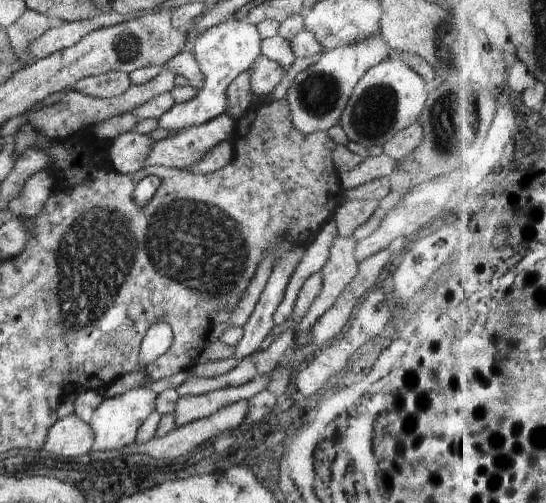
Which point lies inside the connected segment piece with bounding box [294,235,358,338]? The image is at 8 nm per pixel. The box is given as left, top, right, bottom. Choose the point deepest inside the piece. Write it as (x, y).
(342, 266)

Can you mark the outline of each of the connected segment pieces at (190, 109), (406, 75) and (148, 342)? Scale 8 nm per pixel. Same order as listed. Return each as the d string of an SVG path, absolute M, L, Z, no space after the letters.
M234 18L220 22L212 28L208 28L206 32L202 32L199 38L196 38L191 53L199 64L200 72L204 74L206 84L202 90L198 91L194 100L190 100L188 104L174 105L166 114L162 114L159 118L159 126L170 132L176 132L177 130L186 130L192 126L206 124L222 113L226 113L228 110L228 98L226 98L228 85L242 72L251 68L254 60L261 55L260 44L262 39L254 23L248 23L246 20L239 21Z
M386 58L362 76L342 111L340 126L350 141L364 148L383 147L400 130L419 120L429 94L426 86L428 84L422 76L416 74L404 60Z
M154 324L142 339L140 347L140 366L146 368L152 362L156 362L160 356L164 356L173 342L173 330L166 324Z

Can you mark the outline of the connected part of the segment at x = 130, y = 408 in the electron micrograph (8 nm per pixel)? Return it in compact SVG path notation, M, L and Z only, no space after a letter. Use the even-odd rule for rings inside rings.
M140 387L132 388L123 395L116 395L115 397L103 398L94 414L92 420L89 422L92 432L94 432L94 444L91 450L120 450L122 446L128 446L136 440L137 430L140 425L156 411L156 394L150 388Z

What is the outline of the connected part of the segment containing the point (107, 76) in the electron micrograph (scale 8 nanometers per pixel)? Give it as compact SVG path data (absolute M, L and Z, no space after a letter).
M112 71L82 78L82 80L78 80L78 82L74 84L72 89L94 98L108 100L109 98L120 96L132 85L129 75Z

